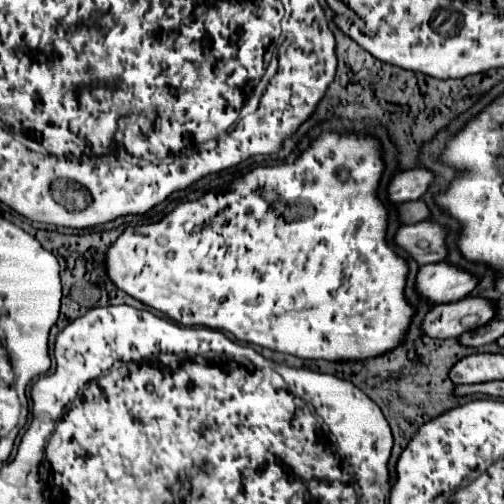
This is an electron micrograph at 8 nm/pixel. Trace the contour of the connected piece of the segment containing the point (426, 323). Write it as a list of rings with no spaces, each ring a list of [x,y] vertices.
[[[463,298],[449,304],[433,306],[423,322],[421,330],[429,338],[457,338],[463,332],[489,324],[495,314],[495,306],[483,298]]]

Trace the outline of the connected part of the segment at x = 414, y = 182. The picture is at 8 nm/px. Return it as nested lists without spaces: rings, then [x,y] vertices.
[[[423,168],[397,172],[387,184],[387,198],[393,204],[401,204],[407,200],[419,200],[425,194],[431,180],[433,180],[433,174]]]

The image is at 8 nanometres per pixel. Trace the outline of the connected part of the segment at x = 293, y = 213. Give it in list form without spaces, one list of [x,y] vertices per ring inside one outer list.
[[[323,132],[297,160],[295,164],[281,164],[281,166],[275,166],[275,170],[271,168],[255,168],[253,172],[249,172],[247,176],[243,176],[241,180],[235,180],[231,182],[227,188],[215,188],[215,190],[209,190],[207,194],[203,194],[199,200],[193,200],[193,202],[183,202],[179,204],[169,216],[165,216],[161,222],[150,222],[148,224],[137,225],[135,227],[128,227],[115,244],[109,246],[109,252],[107,252],[107,274],[109,278],[113,278],[113,282],[117,284],[117,288],[125,290],[129,296],[141,300],[143,304],[163,312],[165,316],[185,324],[185,326],[209,326],[209,328],[215,328],[215,330],[225,330],[225,332],[231,332],[237,340],[243,340],[243,342],[249,342],[249,344],[257,344],[257,346],[263,346],[263,348],[269,348],[269,350],[277,350],[277,352],[285,352],[285,354],[293,354],[293,356],[299,356],[299,358],[323,358],[323,360],[331,360],[331,362],[339,362],[339,360],[365,360],[365,358],[373,358],[373,356],[379,356],[387,350],[393,350],[399,346],[399,342],[403,342],[405,338],[405,332],[409,328],[409,322],[411,322],[411,316],[413,316],[413,308],[407,304],[403,292],[405,292],[405,278],[407,278],[407,262],[401,260],[397,256],[397,252],[385,242],[385,228],[387,228],[387,210],[385,206],[377,200],[375,196],[375,190],[377,190],[377,184],[379,184],[379,178],[383,174],[383,162],[381,162],[381,146],[375,138],[371,136],[357,136],[357,134],[337,134],[337,132]]]

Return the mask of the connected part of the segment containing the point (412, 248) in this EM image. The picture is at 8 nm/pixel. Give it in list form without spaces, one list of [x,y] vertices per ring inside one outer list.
[[[419,222],[411,226],[401,226],[393,242],[401,246],[417,264],[431,264],[441,262],[447,254],[445,248],[445,234],[447,230],[433,222]]]

